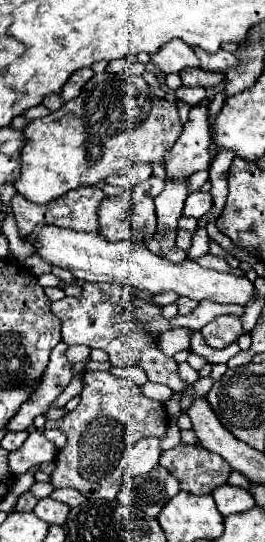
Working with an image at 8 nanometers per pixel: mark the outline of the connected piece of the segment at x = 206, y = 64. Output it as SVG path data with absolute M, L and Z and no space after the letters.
M194 49L194 53L200 59L200 67L206 71L226 71L230 65L238 65L238 59L224 49L220 49L216 53L206 53L204 49Z

